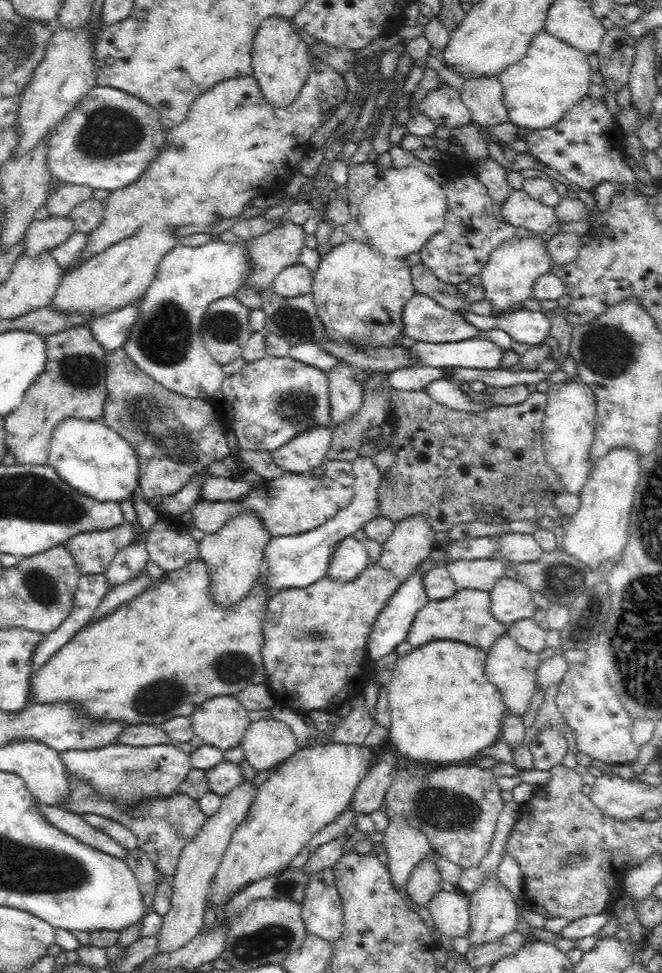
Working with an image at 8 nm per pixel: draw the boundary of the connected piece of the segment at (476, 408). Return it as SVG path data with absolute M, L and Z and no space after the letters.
M438 379L430 382L424 392L436 403L452 410L462 410L471 414L484 414L486 410L490 410L490 407L494 407L494 405L478 404L470 401L468 396L458 388L457 384L448 381L448 379Z

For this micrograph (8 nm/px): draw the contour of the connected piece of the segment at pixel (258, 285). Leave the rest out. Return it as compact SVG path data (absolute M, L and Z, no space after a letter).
M285 218L281 225L272 228L266 234L250 239L243 244L243 248L249 256L249 263L252 264L249 277L245 280L243 286L249 286L254 290L266 290L271 288L274 278L284 270L284 268L292 266L300 262L300 251L304 248L304 238L306 233L302 230L302 226L298 226L289 219Z

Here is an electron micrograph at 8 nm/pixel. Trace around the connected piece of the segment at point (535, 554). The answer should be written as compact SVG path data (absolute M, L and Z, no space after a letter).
M512 532L508 534L500 534L497 537L496 550L500 552L500 556L515 563L527 563L538 560L542 556L543 550L536 541L534 536L530 534L518 534Z

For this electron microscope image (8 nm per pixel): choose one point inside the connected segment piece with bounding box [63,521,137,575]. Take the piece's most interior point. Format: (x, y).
(93, 551)

